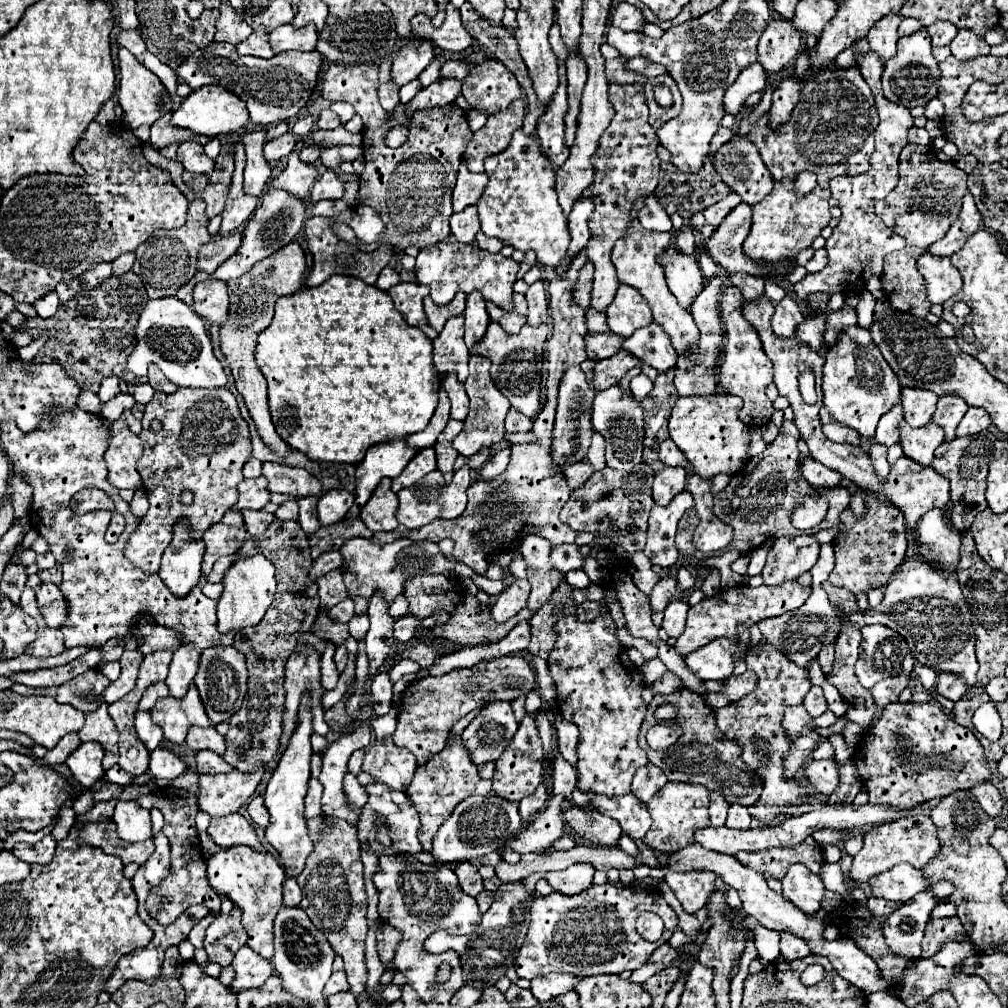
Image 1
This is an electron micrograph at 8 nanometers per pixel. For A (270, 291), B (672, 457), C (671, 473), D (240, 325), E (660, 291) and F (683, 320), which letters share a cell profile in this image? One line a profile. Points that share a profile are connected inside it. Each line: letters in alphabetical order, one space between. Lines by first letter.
A D
B
C
E F

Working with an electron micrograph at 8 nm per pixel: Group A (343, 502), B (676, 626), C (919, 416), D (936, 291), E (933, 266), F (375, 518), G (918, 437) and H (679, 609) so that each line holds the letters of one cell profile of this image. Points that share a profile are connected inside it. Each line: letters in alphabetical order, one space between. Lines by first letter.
A
B H
C
D E
F
G

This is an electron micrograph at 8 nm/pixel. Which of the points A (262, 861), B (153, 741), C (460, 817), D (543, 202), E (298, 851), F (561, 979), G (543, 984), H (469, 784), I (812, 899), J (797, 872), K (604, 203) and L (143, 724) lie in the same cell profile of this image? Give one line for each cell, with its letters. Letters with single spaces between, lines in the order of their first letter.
A
B L
C
D
E
F G
H
I J
K

